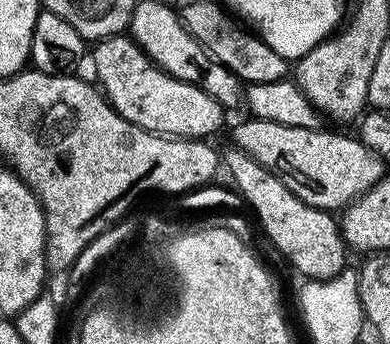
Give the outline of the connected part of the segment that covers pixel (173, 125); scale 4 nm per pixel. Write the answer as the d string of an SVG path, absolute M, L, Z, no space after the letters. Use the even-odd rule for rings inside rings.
M128 34L113 35L110 39L100 40L92 48L91 63L93 71L97 74L96 82L110 105L119 112L127 121L139 125L144 131L153 131L157 135L168 135L175 139L204 139L208 140L225 123L227 108L215 97L203 93L195 85L187 81L179 81L168 75L161 67L156 67L152 61L145 58L143 49Z

